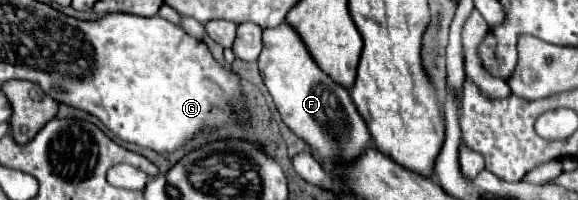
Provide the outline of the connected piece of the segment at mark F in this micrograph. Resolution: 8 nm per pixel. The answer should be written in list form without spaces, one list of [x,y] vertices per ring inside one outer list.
[[[284,21],[274,29],[264,29],[264,49],[258,57],[258,65],[282,121],[322,157],[324,165],[330,167],[334,161],[354,161],[354,157],[370,147],[372,137],[358,115],[348,89],[318,69],[304,41],[290,23]]]

